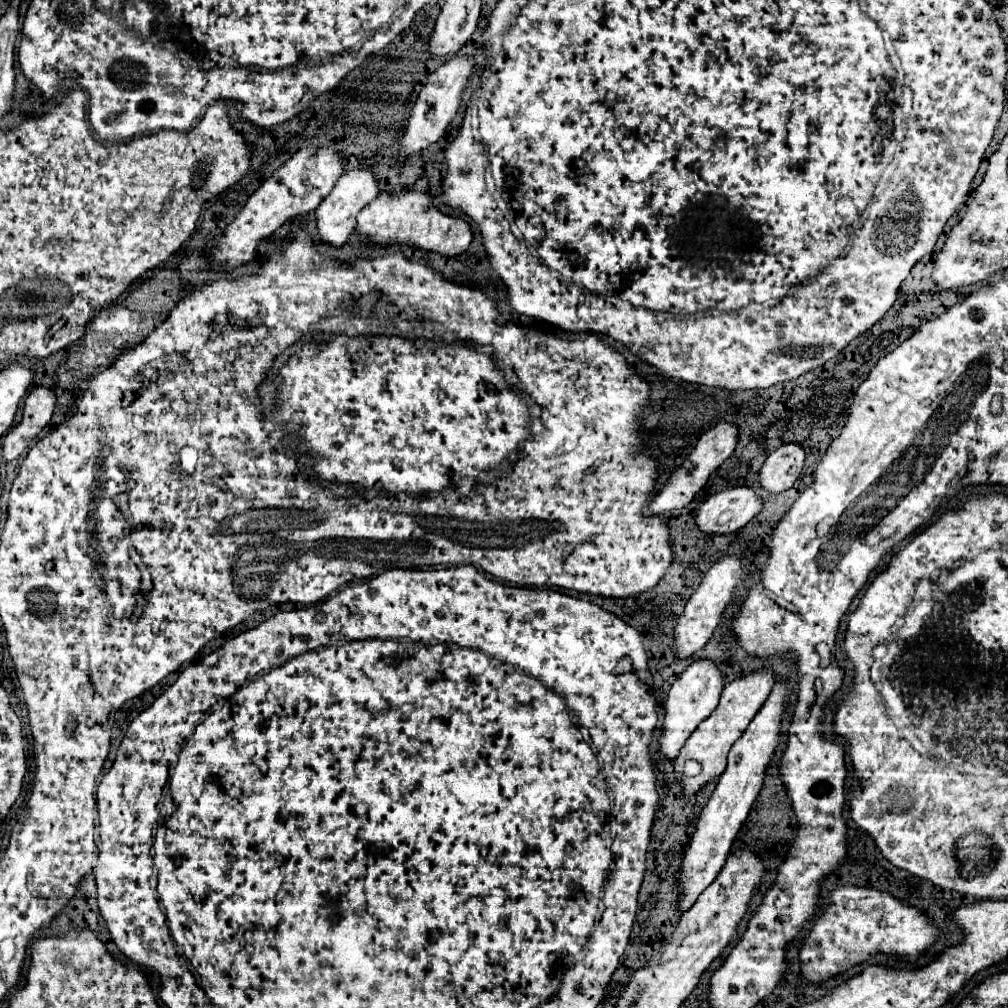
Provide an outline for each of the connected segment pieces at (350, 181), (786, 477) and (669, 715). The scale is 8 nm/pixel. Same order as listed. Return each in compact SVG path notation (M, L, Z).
M357 168L357 170L349 170L345 172L337 184L333 186L333 190L325 196L325 200L319 204L319 208L315 210L315 218L317 218L317 230L321 236L321 242L333 246L333 248L341 248L349 236L355 230L355 218L357 214L379 196L379 182L373 174L371 168Z
M783 444L771 452L761 466L759 484L767 494L781 494L801 478L805 466L805 450L799 444Z
M695 660L689 668L675 680L665 700L665 722L663 732L659 738L659 752L663 758L675 758L677 752L683 748L689 734L703 722L719 704L719 694L723 690L723 678L715 662L711 660Z

